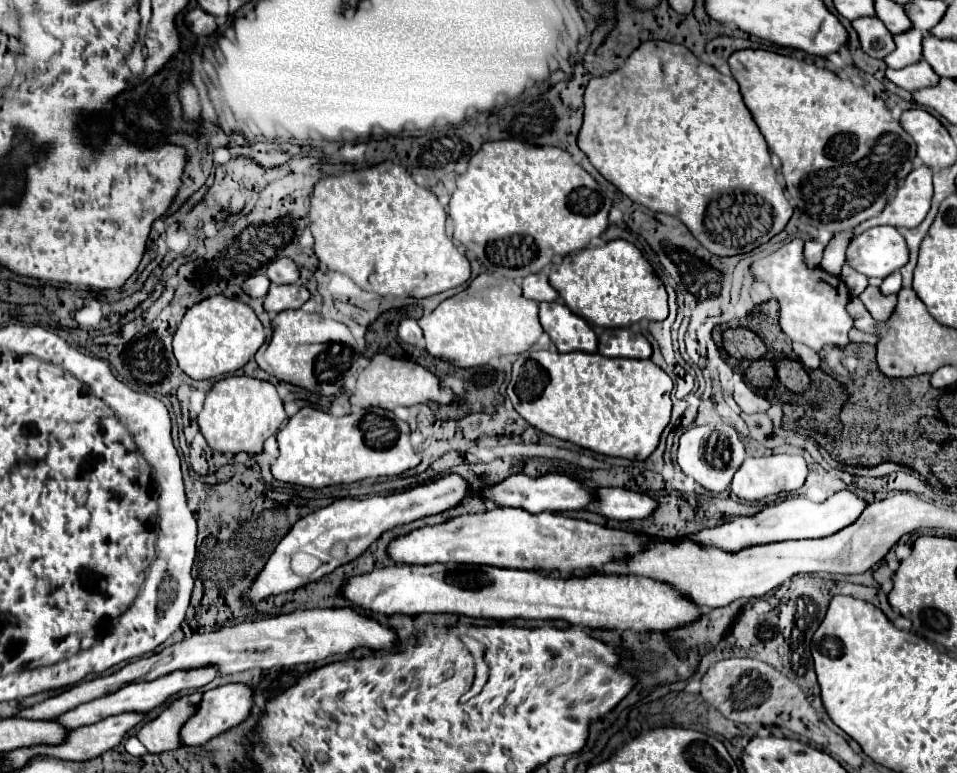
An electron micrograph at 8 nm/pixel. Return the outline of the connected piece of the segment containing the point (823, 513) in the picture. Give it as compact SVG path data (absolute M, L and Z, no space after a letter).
M848 489L828 497L824 503L812 503L802 495L792 495L780 503L772 503L772 505L764 507L756 515L748 515L748 517L740 515L740 517L734 517L732 521L722 523L718 527L702 529L698 533L668 539L668 541L672 541L672 543L692 541L692 543L698 543L702 547L718 547L726 553L738 553L746 547L754 547L754 545L766 545L766 543L778 543L778 541L790 541L790 539L828 537L828 535L848 527L850 523L854 523L854 519L858 519L858 515L864 511L864 507L866 507L866 503Z

